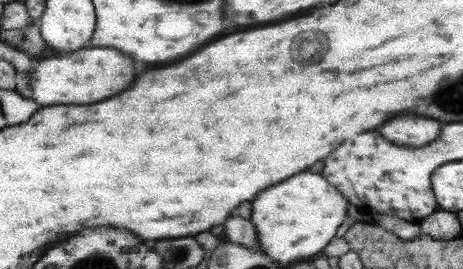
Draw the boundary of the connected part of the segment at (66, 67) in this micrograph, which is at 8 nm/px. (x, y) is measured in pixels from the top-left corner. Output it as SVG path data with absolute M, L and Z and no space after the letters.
M94 47L94 49L82 49L76 53L60 55L60 57L44 58L39 62L38 69L28 77L32 81L34 99L48 107L48 105L74 105L74 103L98 103L102 99L108 99L126 87L136 77L134 61L120 51L108 49L108 47Z

